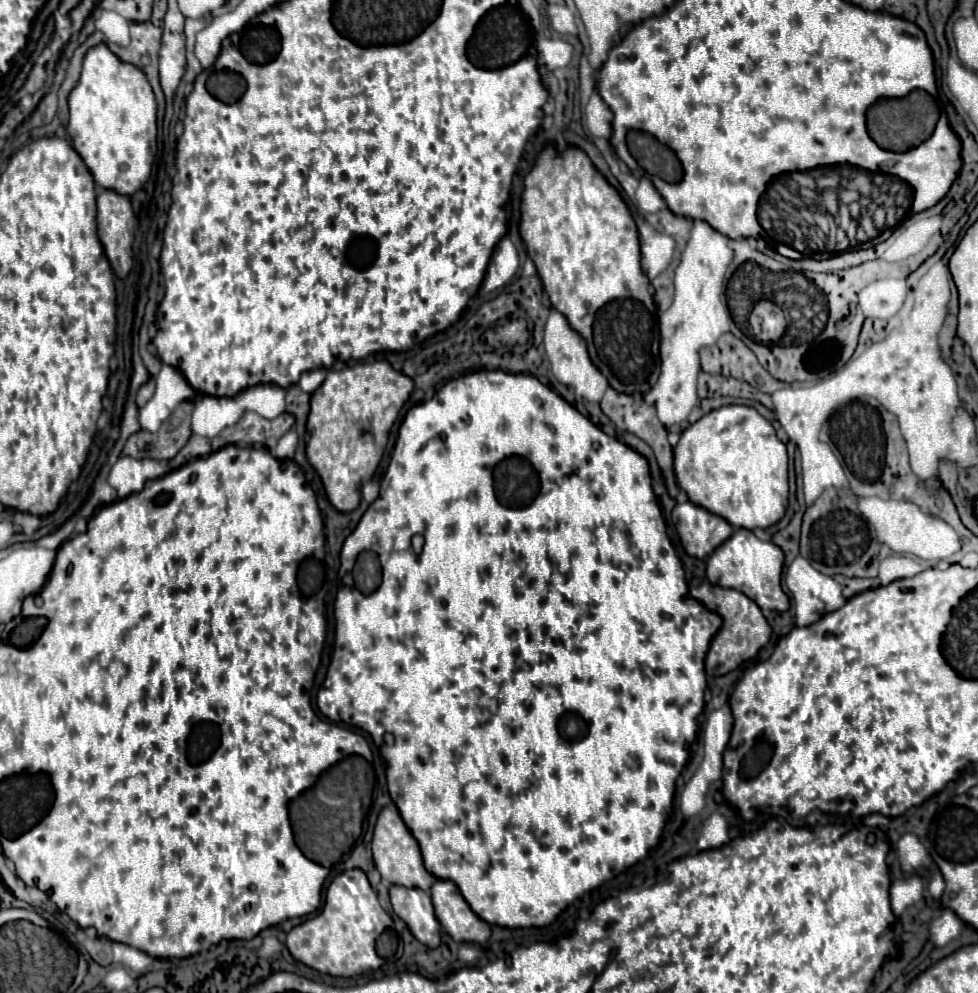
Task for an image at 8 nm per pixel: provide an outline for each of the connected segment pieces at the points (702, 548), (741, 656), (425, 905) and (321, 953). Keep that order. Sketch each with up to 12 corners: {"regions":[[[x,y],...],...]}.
{"regions":[[[692,502],[672,520],[684,550],[708,558],[732,526]],[[690,582],[690,594],[722,616],[706,672],[724,676],[752,660],[770,626],[746,594]],[[390,886],[390,902],[416,940],[440,944],[428,892]],[[362,870],[338,874],[290,954],[330,976],[382,966],[390,928]]]}

